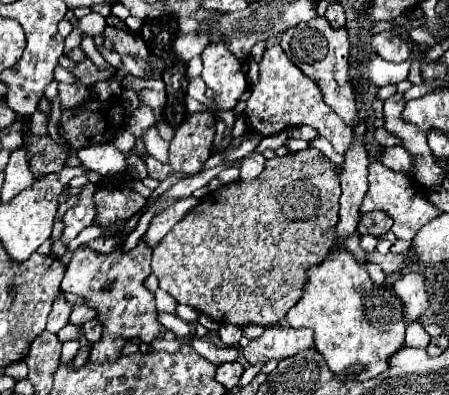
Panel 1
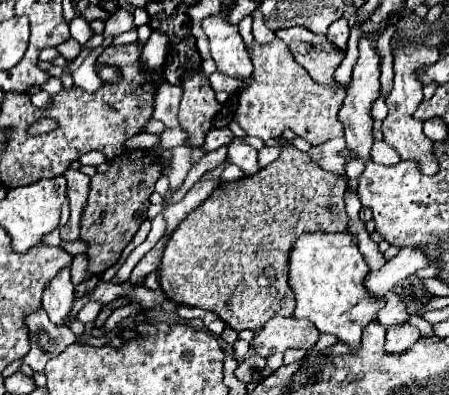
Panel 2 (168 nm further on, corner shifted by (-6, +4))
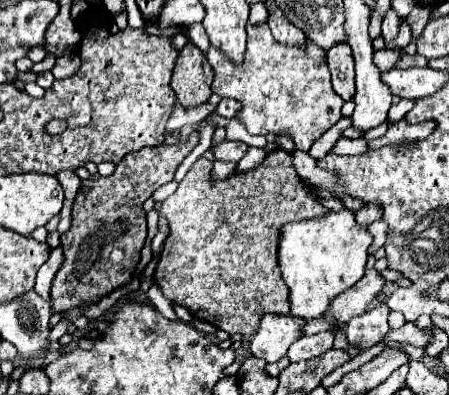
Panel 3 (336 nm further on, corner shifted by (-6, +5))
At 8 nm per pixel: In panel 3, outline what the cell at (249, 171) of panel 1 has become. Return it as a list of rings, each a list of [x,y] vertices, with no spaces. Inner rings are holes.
[[[224,139],[222,143],[218,143],[218,145],[212,145],[212,147],[210,147],[210,151],[212,151],[214,159],[218,159],[218,161],[240,161],[240,159],[244,157],[246,149],[248,149],[248,145],[246,145],[246,143],[228,141],[228,139]]]

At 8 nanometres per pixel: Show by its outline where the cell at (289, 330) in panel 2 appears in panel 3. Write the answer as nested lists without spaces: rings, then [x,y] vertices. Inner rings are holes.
[[[266,313],[260,319],[258,331],[254,333],[250,341],[250,351],[254,357],[264,359],[266,363],[274,363],[282,359],[288,351],[288,347],[300,339],[298,329],[302,329],[306,321],[294,315],[276,315]]]

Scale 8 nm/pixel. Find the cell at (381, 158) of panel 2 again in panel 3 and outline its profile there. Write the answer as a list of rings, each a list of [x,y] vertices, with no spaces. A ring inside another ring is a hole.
[[[340,137],[330,153],[334,153],[334,155],[362,155],[362,153],[366,153],[366,139],[364,137],[360,137],[360,139]]]

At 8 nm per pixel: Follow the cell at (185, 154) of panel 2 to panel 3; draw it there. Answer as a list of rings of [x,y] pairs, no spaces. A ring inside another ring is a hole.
[[[276,149],[268,153],[258,167],[244,173],[232,173],[226,179],[211,179],[212,168],[212,161],[200,157],[184,181],[180,181],[178,189],[162,203],[162,215],[170,223],[170,235],[160,253],[154,281],[160,285],[166,299],[186,307],[196,319],[208,321],[230,335],[252,335],[262,315],[290,313],[288,287],[280,275],[276,253],[280,227],[290,221],[322,217],[328,209],[320,205],[310,187],[302,185],[288,151]]]

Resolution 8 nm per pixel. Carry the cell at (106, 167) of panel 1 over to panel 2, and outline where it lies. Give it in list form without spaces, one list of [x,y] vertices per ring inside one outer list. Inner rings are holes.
[[[92,150],[92,152],[88,152],[88,154],[84,154],[82,158],[80,158],[80,164],[88,164],[88,166],[100,166],[102,162],[108,162],[108,158],[104,158],[106,154],[100,154],[100,152],[96,152],[96,150]]]

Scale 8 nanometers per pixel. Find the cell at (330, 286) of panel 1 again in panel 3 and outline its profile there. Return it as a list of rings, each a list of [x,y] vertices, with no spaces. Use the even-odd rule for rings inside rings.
[[[348,209],[330,211],[318,219],[286,223],[280,229],[278,263],[290,289],[290,313],[306,321],[322,317],[330,301],[364,275],[370,243],[372,235],[356,223],[354,211]]]

